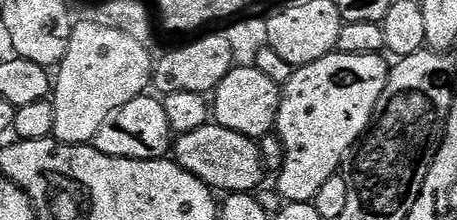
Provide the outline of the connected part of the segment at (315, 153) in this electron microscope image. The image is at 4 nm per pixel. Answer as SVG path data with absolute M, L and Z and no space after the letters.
M335 53L333 55L325 55L320 57L320 61L312 61L312 65L304 65L295 70L294 76L282 87L282 100L280 101L280 109L278 110L278 126L276 134L280 137L280 141L284 145L284 161L282 162L282 170L277 172L278 187L276 186L276 194L279 200L286 203L313 203L316 193L320 193L321 187L328 182L328 177L339 174L342 165L349 151L358 142L358 138L363 135L370 126L372 113L376 109L376 101L380 101L380 93L384 93L384 85L390 76L391 64L385 63L382 55L343 55Z

